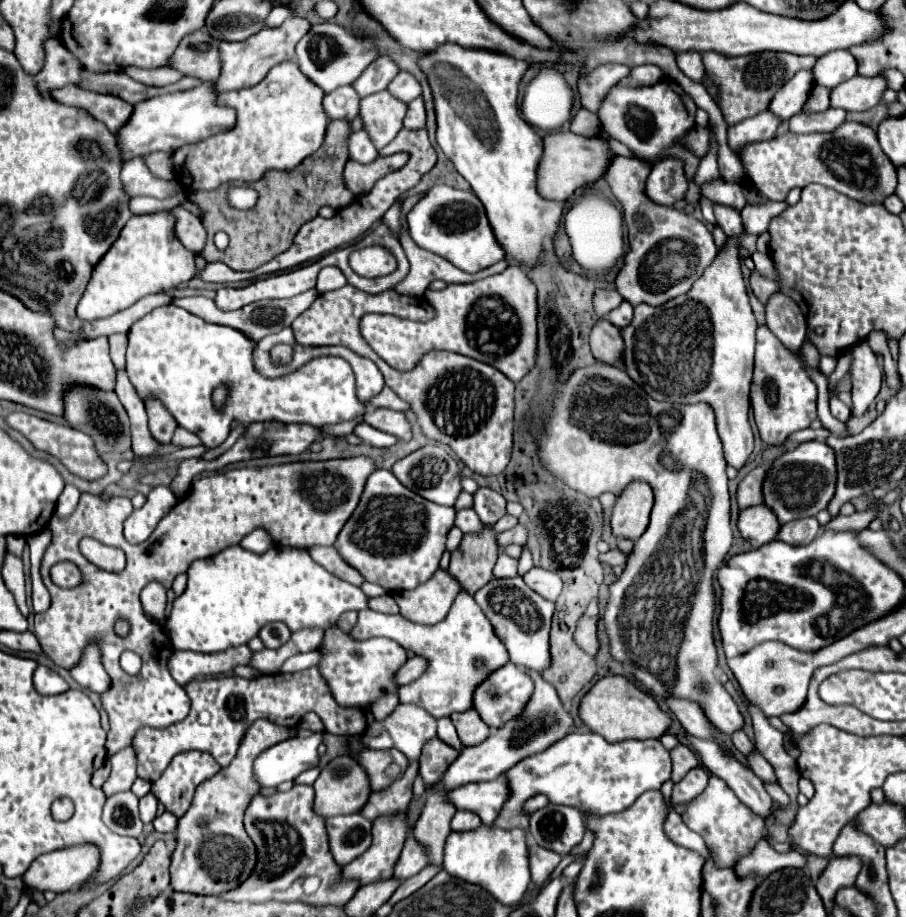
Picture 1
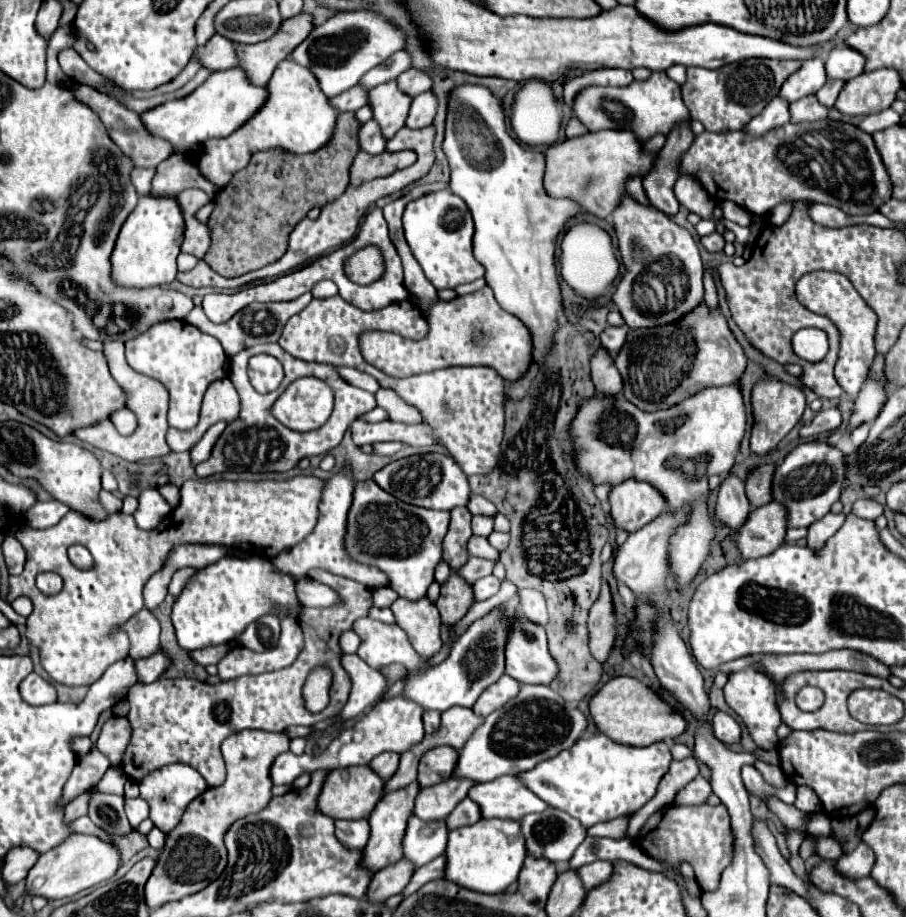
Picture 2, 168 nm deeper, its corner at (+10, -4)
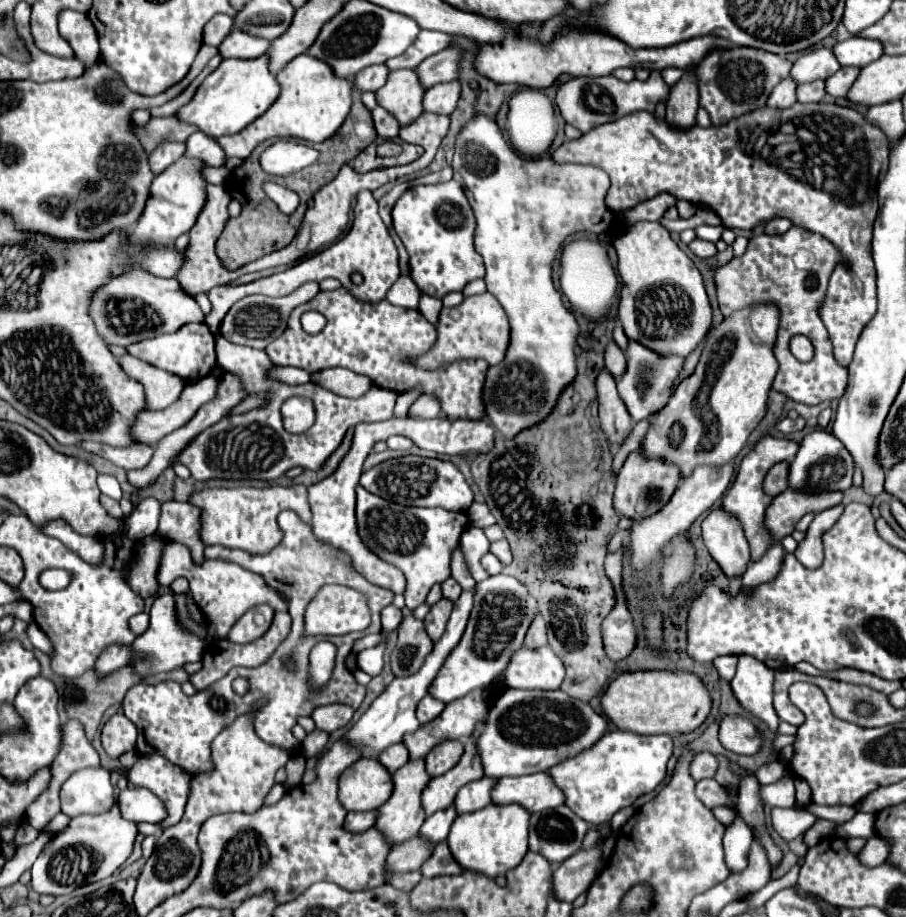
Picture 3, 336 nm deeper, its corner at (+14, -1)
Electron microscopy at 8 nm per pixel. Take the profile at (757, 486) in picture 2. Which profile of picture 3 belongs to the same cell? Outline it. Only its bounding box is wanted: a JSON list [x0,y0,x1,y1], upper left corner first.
[764,461,790,497]

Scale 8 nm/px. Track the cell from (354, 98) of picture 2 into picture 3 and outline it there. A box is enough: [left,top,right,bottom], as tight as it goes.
[354,63,390,93]

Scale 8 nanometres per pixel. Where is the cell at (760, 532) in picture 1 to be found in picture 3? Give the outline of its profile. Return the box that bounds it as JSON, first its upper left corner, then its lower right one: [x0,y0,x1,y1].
[766,489,842,539]

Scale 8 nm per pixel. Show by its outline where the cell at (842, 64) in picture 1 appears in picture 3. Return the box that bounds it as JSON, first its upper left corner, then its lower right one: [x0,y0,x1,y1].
[834,37,884,67]

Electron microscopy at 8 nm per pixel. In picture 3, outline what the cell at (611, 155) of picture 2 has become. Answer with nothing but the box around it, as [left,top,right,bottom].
[552,103,890,367]

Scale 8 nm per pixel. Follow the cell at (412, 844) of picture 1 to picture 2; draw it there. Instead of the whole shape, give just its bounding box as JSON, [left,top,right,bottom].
[402,814,448,868]

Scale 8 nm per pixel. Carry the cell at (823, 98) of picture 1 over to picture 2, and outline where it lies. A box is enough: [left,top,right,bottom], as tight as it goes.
[816,80,844,108]

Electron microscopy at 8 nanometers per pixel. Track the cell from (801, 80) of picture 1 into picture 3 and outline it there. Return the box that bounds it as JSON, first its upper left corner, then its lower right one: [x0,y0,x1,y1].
[790,47,840,85]

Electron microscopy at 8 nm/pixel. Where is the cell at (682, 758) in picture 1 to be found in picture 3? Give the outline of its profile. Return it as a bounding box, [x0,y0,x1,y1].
[690,753,718,781]

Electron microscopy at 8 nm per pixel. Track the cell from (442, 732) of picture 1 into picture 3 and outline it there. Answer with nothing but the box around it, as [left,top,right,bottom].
[416,695,444,725]

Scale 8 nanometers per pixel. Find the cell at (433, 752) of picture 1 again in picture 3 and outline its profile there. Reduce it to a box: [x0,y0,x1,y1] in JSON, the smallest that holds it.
[426,741,464,777]

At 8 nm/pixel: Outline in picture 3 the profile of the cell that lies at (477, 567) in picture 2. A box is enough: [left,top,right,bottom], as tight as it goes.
[442,577,462,603]

